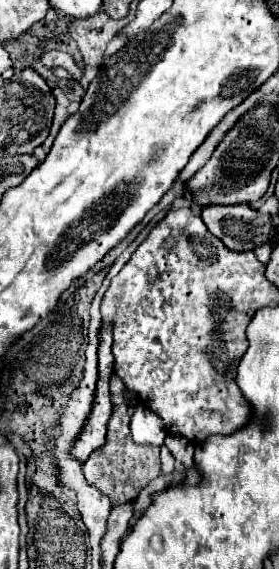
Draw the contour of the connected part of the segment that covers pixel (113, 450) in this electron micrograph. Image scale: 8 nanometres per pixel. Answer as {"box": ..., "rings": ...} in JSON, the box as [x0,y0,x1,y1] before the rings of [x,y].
{"box":[83,405,161,505],"rings":[[[115,405],[113,407],[113,413],[111,413],[111,419],[109,419],[109,425],[107,425],[107,443],[101,451],[95,451],[87,463],[83,465],[83,475],[85,479],[91,483],[91,487],[103,491],[109,499],[111,499],[111,505],[121,505],[121,503],[129,503],[129,501],[135,501],[137,495],[141,493],[143,487],[149,485],[151,479],[155,479],[159,473],[161,473],[161,463],[159,463],[159,447],[157,445],[139,445],[131,439],[131,431],[129,431],[129,407],[127,405]]]}

